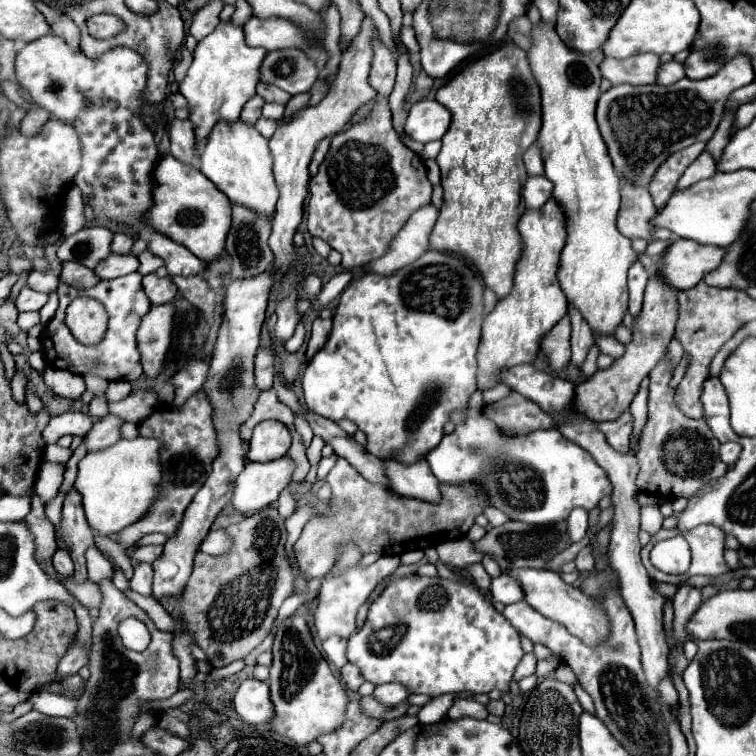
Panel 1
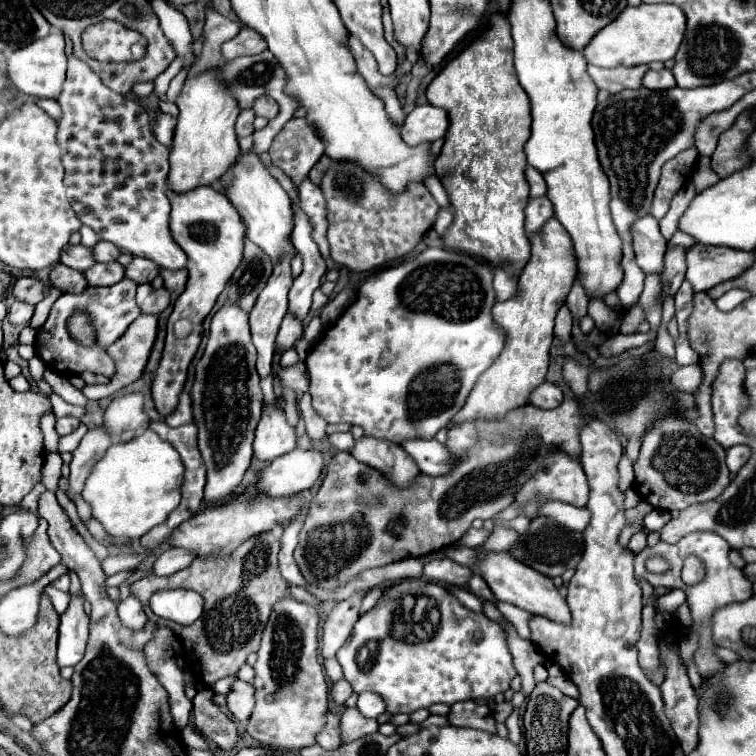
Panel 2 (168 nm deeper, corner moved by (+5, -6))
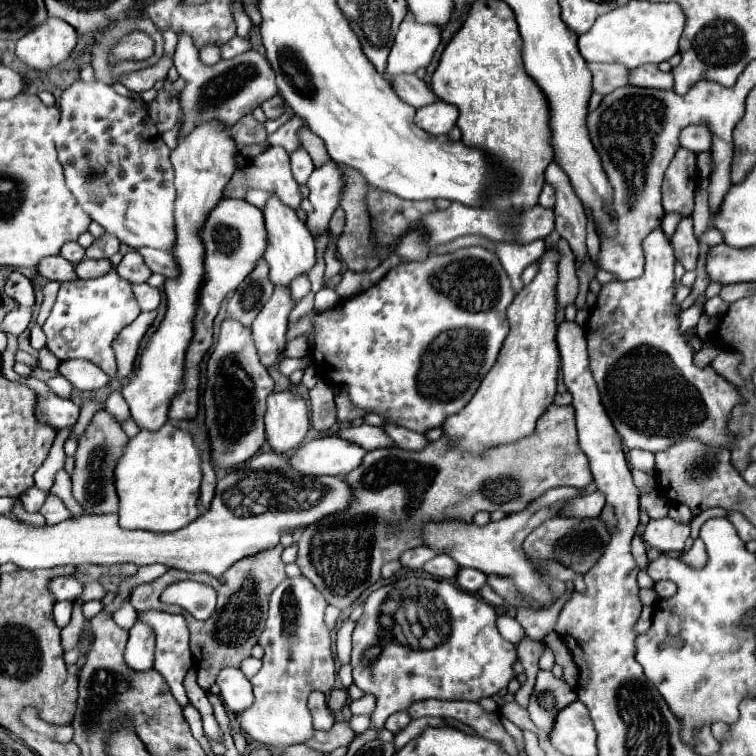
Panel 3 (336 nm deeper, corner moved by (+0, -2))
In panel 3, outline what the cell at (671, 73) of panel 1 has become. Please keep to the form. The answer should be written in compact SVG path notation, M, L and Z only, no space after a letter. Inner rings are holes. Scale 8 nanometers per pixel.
M644 64L640 68L630 70L630 84L632 86L644 86L644 88L674 88L674 76L672 72L658 70L656 64Z

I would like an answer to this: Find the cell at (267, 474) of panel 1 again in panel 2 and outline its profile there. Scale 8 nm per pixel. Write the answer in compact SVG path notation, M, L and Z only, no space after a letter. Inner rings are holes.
M295 448L293 452L275 458L259 474L259 490L271 498L293 496L309 490L319 480L327 458L331 458L331 452L325 454L319 450Z

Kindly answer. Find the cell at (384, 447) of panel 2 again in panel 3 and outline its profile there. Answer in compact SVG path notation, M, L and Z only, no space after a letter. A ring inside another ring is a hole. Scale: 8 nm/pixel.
M350 426L338 432L338 436L342 436L348 442L354 442L358 446L362 446L364 450L376 450L376 448L394 448L394 440L384 432L384 428L380 426Z

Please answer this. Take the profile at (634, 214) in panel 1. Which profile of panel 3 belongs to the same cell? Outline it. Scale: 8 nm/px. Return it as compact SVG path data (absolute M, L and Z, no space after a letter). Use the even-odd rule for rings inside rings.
M654 228L644 238L642 248L646 254L646 268L642 278L620 284L618 282L604 284L598 294L598 302L592 310L592 316L586 324L590 370L600 390L602 404L628 448L658 452L668 448L672 442L684 438L698 438L704 440L704 444L728 448L728 436L724 436L726 422L730 418L732 408L738 402L742 402L740 394L724 378L716 376L716 372L710 366L708 368L694 366L692 362L694 350L686 342L684 334L678 332L680 308L676 308L672 302L674 250L666 234L660 228Z

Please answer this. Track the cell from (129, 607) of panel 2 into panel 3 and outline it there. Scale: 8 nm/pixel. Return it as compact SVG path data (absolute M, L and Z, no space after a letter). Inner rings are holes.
M136 620L136 624L130 630L124 658L130 668L148 670L152 668L152 656L154 656L154 630L142 620Z

